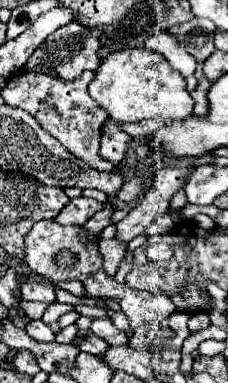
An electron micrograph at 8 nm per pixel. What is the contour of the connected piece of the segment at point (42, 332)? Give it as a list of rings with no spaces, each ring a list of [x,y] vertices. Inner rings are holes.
[[[30,321],[26,325],[26,333],[36,339],[36,341],[42,341],[42,343],[48,343],[48,341],[54,341],[54,331],[50,329],[50,325],[46,325],[44,321]]]

